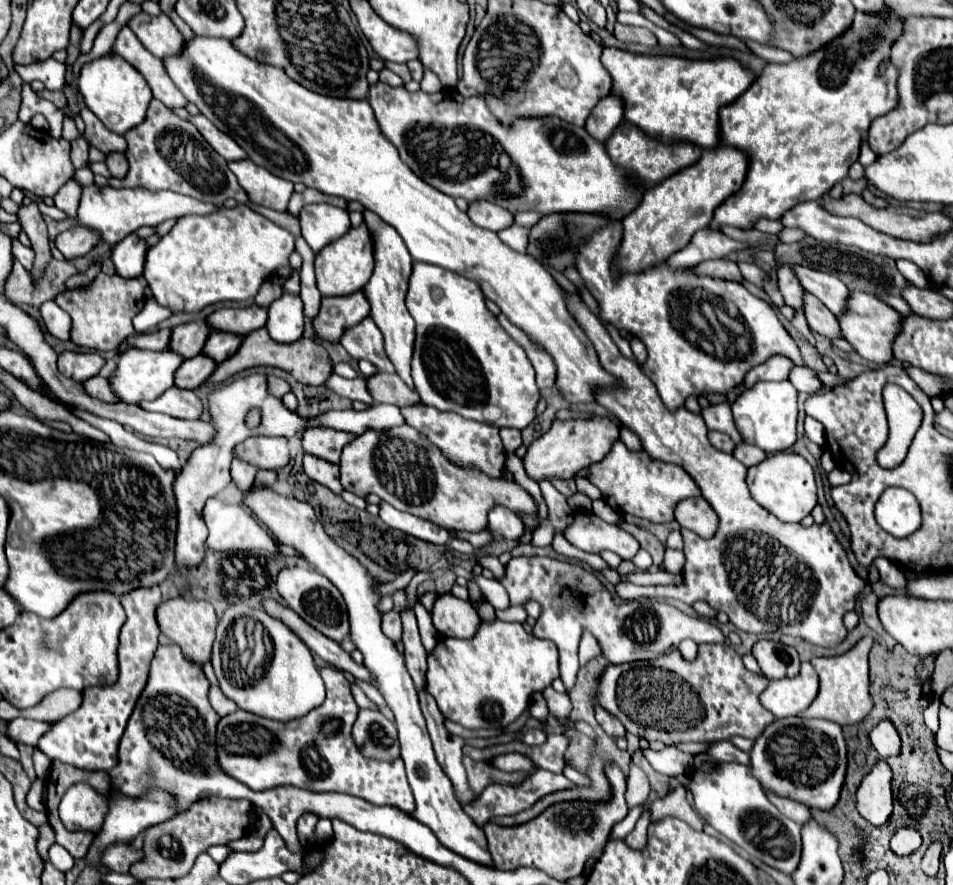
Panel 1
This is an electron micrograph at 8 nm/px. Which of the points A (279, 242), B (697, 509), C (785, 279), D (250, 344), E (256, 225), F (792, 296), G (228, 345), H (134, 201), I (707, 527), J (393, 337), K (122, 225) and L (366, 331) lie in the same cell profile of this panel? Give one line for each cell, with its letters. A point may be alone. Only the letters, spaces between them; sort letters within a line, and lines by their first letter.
A E
B I
C F
D
G
H K
J
L

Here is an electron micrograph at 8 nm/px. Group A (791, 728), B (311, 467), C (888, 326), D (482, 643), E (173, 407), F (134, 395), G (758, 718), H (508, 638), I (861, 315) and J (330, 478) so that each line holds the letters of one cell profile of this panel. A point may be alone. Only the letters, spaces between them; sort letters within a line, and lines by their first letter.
A
B J
C I
D H
E
F
G

